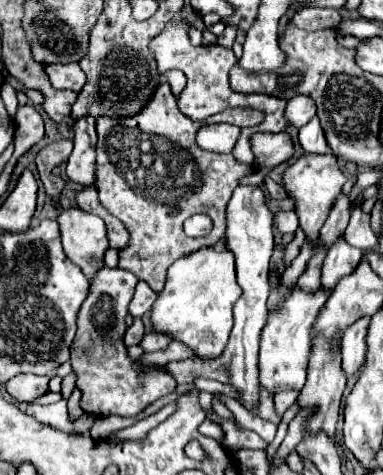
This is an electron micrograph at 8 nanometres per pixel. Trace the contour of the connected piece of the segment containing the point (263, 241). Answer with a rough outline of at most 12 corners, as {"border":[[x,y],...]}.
{"border":[[237,186],[225,244],[235,256],[235,326],[213,360],[163,366],[177,384],[211,378],[259,404],[273,214],[261,186]]}

